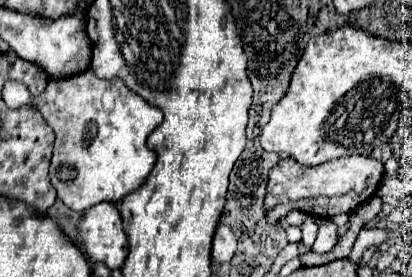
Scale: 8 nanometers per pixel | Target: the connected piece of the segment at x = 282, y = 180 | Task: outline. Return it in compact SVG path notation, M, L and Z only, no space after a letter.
M350 156L350 158L328 160L328 162L324 162L320 166L312 166L312 168L310 166L304 168L302 164L296 164L296 160L292 160L292 158L284 158L270 170L264 208L268 214L278 204L290 204L290 208L292 208L294 202L298 202L298 200L322 198L322 210L320 210L320 204L306 204L308 208L302 212L312 214L316 218L332 218L340 212L348 214L376 194L382 174L384 174L382 162L374 160L370 156Z

